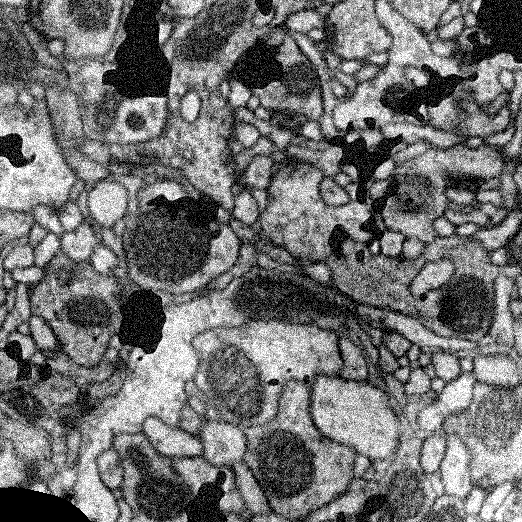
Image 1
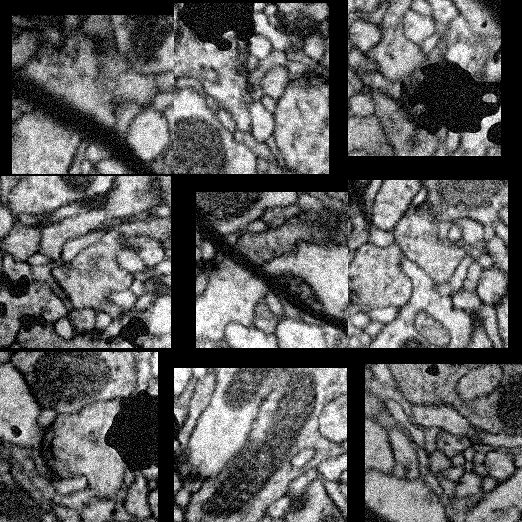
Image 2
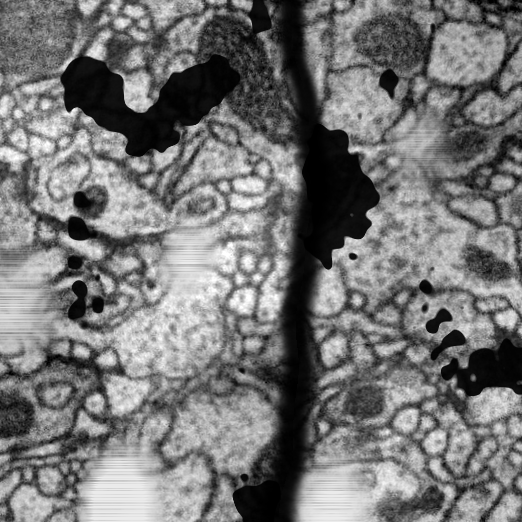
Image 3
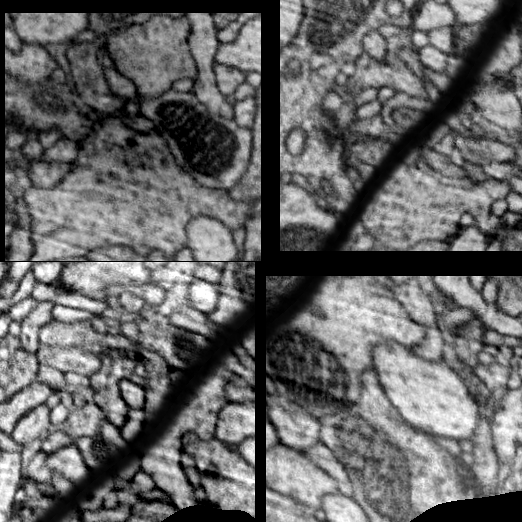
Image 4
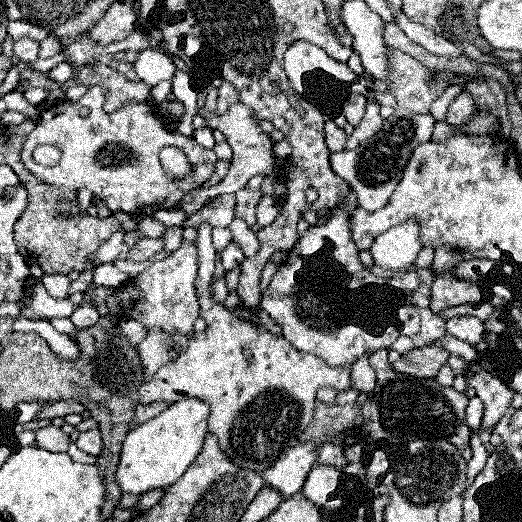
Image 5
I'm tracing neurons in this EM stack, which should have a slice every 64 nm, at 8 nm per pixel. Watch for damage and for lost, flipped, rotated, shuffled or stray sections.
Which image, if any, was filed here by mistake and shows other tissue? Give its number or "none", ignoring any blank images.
none

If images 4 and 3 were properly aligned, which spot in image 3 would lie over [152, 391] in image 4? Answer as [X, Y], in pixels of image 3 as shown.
[416, 440]

